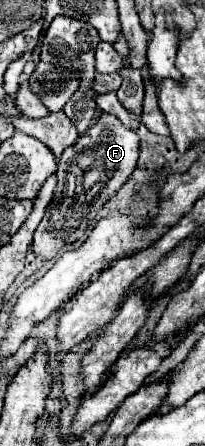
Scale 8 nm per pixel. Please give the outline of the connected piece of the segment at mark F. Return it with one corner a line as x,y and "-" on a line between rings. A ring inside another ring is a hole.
103,114
79,140
69,146
57,168
57,188
51,206
47,208
33,240
33,254
37,258
53,260
61,246
73,244
77,232
85,232
91,228
93,220
101,206
119,192
119,188
129,180
135,170
139,156
139,136
135,130
125,128
117,116

